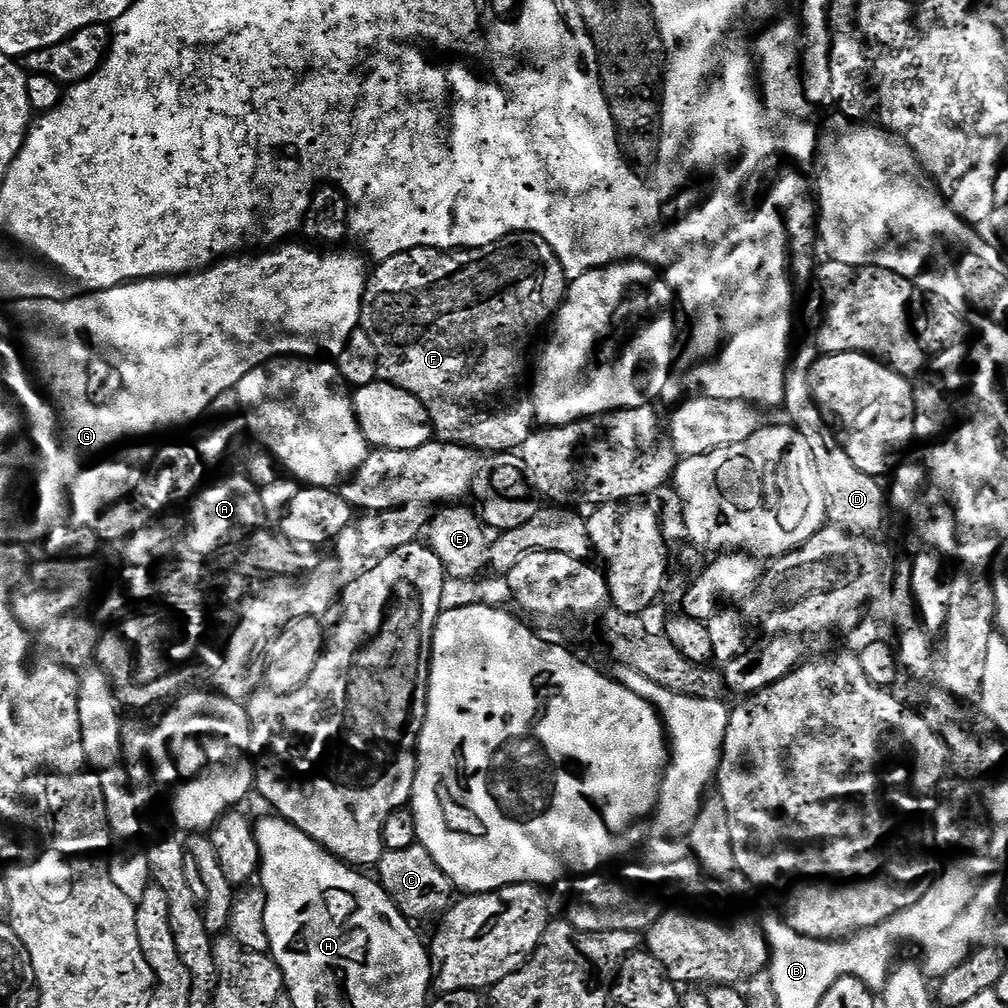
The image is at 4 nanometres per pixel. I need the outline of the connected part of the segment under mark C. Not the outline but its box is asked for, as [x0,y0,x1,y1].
[378,842,454,922]

